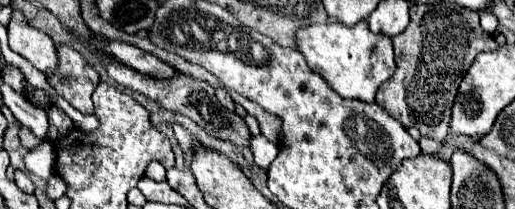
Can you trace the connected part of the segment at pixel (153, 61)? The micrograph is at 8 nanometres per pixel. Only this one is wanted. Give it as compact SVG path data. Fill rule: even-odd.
M105 41L103 51L113 55L123 65L129 65L129 67L133 67L141 73L147 73L155 79L171 79L175 73L175 69L171 65L163 63L159 57L155 57L135 45L123 43L123 41Z

